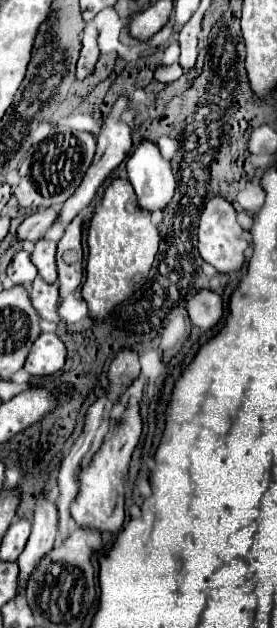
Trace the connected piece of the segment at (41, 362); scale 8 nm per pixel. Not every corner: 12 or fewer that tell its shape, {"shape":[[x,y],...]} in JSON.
{"shape":[[43,332],[23,368],[49,376],[65,364],[65,344]]}

